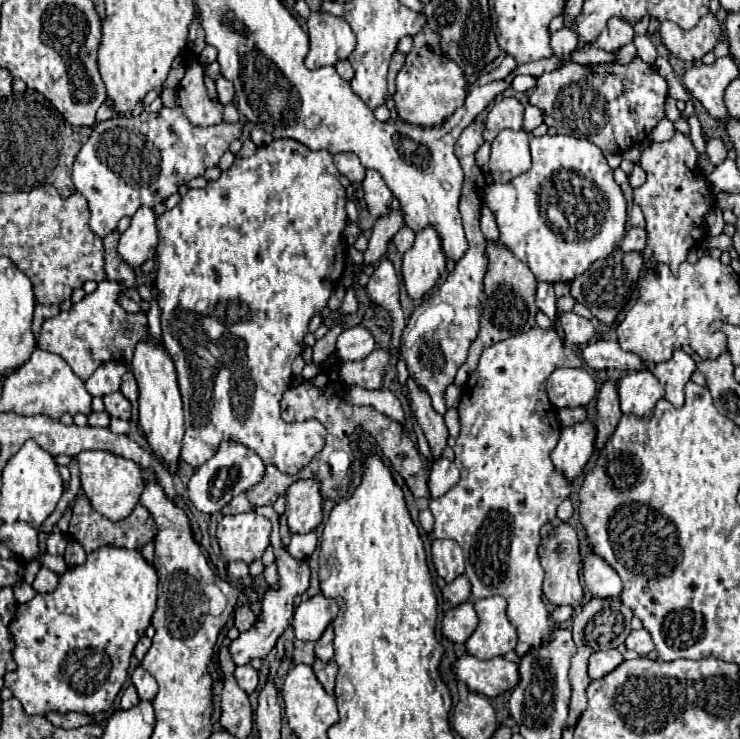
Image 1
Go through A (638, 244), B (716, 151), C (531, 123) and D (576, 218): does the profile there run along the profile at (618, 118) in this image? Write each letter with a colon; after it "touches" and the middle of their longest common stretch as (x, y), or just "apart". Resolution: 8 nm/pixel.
A: apart
B: apart
C: touches (539, 108)
D: touches (585, 139)

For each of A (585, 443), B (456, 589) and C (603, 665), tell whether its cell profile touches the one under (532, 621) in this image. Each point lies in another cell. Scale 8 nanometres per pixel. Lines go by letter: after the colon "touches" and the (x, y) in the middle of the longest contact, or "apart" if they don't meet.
A: touches (552, 460)
B: touches (470, 585)
C: apart

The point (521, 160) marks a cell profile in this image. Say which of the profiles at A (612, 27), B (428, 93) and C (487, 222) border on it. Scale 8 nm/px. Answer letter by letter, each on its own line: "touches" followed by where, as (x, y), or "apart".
A: apart
B: apart
C: apart

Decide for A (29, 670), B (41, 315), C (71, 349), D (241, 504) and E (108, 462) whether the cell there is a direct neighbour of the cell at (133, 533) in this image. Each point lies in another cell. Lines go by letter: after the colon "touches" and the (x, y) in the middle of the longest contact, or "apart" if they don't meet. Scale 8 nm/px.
A: touches (116, 547)
B: apart
C: apart
D: apart
E: touches (105, 515)

